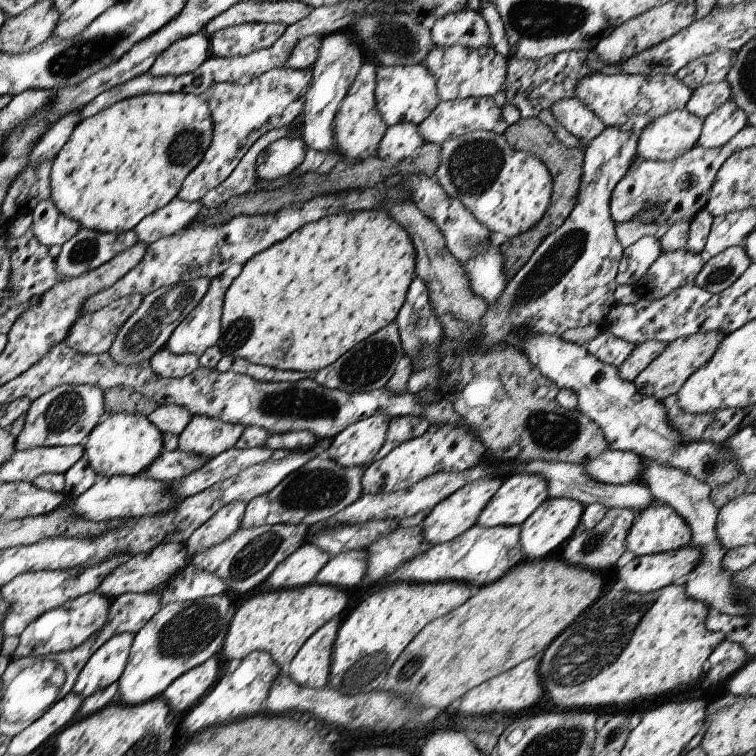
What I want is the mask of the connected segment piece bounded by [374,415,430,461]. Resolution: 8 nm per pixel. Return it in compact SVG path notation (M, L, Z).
M402 415L392 417L384 444L374 457L374 461L384 458L390 451L403 442L419 437L429 429L430 422L420 415Z

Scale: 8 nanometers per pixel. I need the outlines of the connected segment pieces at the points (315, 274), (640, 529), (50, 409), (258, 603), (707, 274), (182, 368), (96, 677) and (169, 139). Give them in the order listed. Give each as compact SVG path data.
M384 209L352 212L352 214L338 213L337 215L324 217L315 223L305 224L292 234L289 234L288 238L253 256L243 266L240 275L232 281L223 300L220 340L217 342L218 348L220 348L223 356L243 358L257 365L285 371L312 372L326 368L326 366L334 364L338 358L346 354L354 345L362 342L365 338L395 320L400 307L406 300L409 286L415 276L416 255L410 235Z
M658 500L638 513L626 535L626 548L636 557L678 550L691 542L689 524Z
M60 385L31 401L21 433L15 439L17 451L36 447L83 445L92 429L106 414L103 390L94 385Z
M316 582L305 587L256 592L234 613L222 650L228 660L242 660L252 651L266 651L277 665L286 668L316 630L345 610L347 595L339 587Z
M742 246L728 247L720 254L706 258L693 284L712 294L718 294L732 286L748 268L750 262L752 260Z
M164 346L153 354L149 363L158 376L182 378L200 368L199 357L194 353L175 355Z
M123 632L115 634L110 640L107 640L92 656L90 656L86 666L80 671L71 691L79 694L85 699L92 696L92 693L95 693L98 689L106 688L113 682L117 682L126 668L134 637L134 633Z
M150 93L147 95L138 95L129 99L121 100L103 111L96 113L80 121L72 131L70 138L64 143L64 146L58 151L53 160L51 168L51 196L56 208L61 210L62 214L68 215L68 218L76 219L81 228L94 229L101 233L122 234L135 228L135 226L149 214L160 210L166 206L181 189L183 180L198 166L198 163L204 158L206 150L210 146L213 137L213 120L209 109L209 104L205 97L192 93Z

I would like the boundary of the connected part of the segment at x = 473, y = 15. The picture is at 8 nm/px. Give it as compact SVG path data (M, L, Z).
M460 10L434 19L429 23L433 44L445 49L462 45L477 49L490 45L489 28L478 10Z

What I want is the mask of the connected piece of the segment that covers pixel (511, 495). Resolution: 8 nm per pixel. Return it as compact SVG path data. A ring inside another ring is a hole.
M512 473L485 506L477 524L485 527L521 526L549 498L547 480L539 474Z

